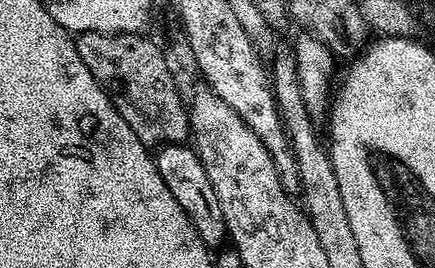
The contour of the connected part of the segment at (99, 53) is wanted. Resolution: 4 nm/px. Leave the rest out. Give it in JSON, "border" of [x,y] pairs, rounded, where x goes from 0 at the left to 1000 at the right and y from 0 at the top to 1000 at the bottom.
{"border":[[[189,119],[172,138],[172,157],[189,231],[198,231],[198,261],[216,276],[225,321],[234,321],[271,425],[280,425],[290,470],[317,500],[343,560],[366,560],[382,537],[418,537],[434,519],[437,403],[391,284],[379,183],[336,138],[331,127]]]}

